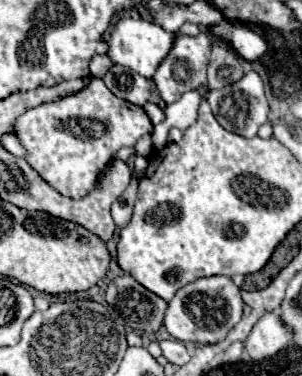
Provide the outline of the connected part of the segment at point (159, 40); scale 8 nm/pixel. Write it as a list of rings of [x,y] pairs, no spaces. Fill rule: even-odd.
[[[121,18],[113,30],[111,30],[111,38],[109,38],[109,58],[115,64],[127,66],[135,72],[139,72],[145,78],[151,78],[157,70],[157,66],[163,62],[163,58],[169,54],[169,50],[173,48],[173,42],[177,36],[197,36],[199,34],[199,26],[197,24],[189,24],[185,22],[177,32],[167,32],[161,26],[147,22],[147,20],[133,20],[133,18]]]

